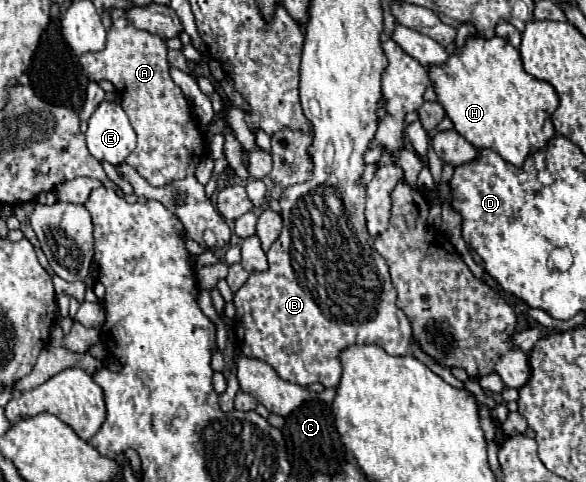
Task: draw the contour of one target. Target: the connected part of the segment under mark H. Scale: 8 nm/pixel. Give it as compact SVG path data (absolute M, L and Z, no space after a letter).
M470 36L466 46L456 46L442 66L428 66L428 74L454 130L476 148L490 148L514 166L522 166L528 154L544 148L556 134L550 120L558 108L556 90L526 74L520 52L504 38Z

